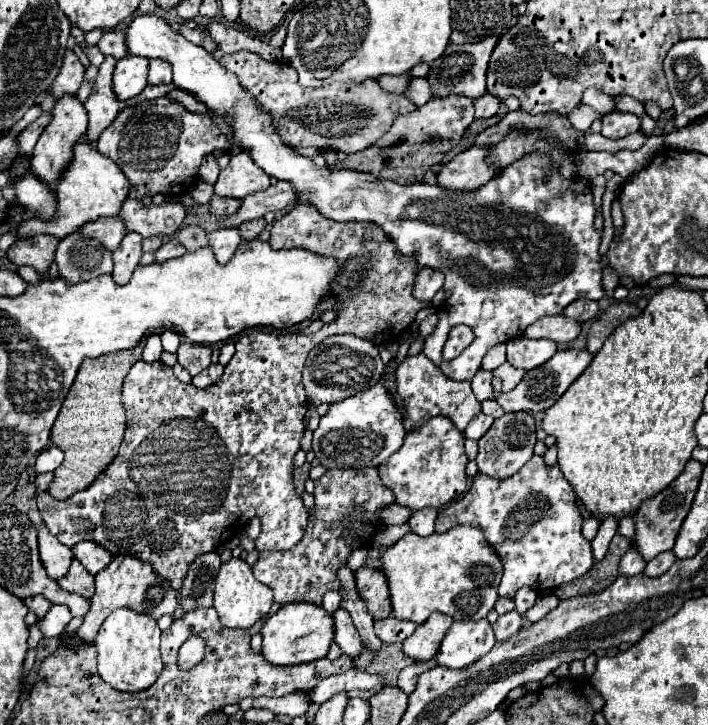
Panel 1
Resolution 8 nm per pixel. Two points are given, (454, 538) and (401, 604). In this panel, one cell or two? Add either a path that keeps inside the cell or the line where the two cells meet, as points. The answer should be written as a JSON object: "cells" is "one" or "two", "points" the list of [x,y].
{"cells":"one","points":[[435,574]]}

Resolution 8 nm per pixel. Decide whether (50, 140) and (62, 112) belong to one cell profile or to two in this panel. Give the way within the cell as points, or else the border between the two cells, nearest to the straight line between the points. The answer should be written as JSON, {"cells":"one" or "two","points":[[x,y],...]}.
{"cells":"one","points":[[55,126]]}

